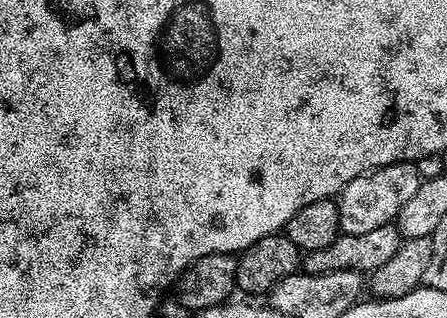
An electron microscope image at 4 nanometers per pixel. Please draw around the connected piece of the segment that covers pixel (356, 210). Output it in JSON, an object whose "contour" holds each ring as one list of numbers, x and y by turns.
{"contour":[[390,161,383,167,352,177,351,183,343,185,335,197,341,216,341,233,363,235,366,231,375,231,375,227,394,224,399,210,411,199,411,195,415,195,415,191,419,191,421,182,417,166,411,161]]}

